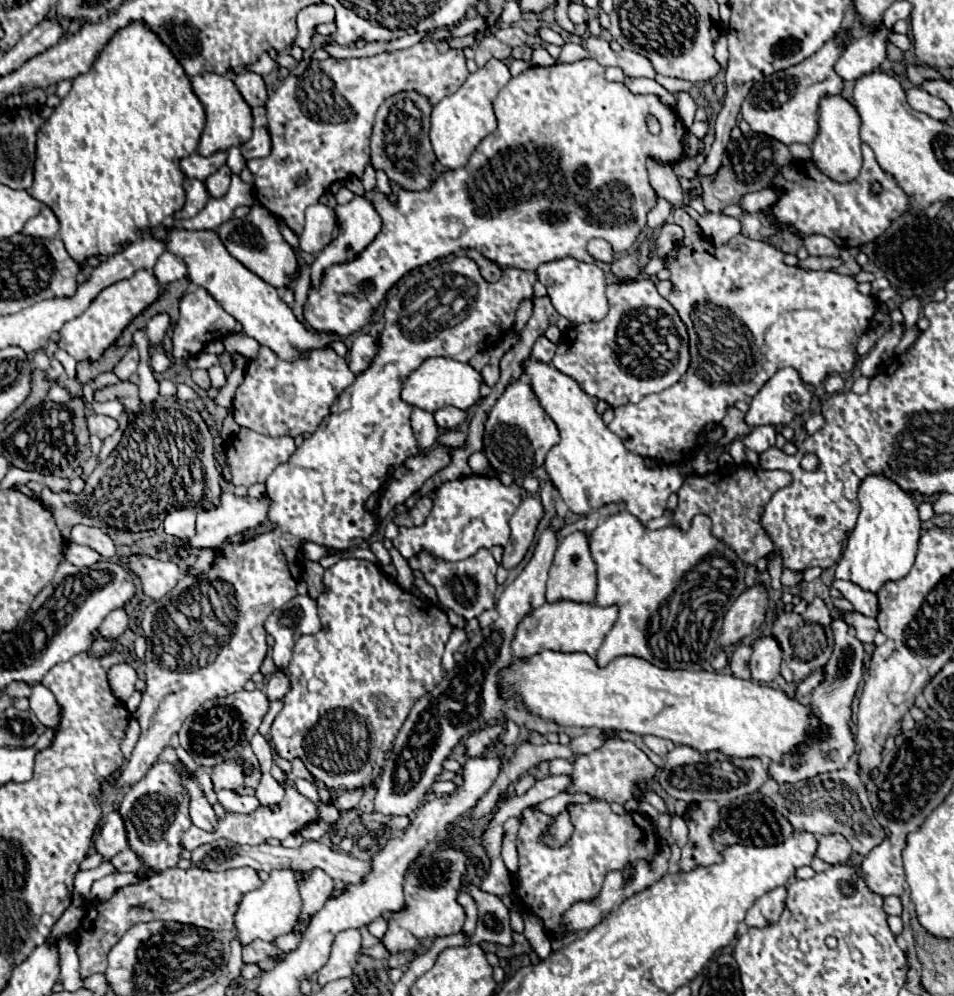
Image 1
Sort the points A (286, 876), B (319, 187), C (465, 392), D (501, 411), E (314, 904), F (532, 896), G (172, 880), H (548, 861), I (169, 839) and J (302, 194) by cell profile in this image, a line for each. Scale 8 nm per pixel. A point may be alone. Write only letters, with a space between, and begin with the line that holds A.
A
B J
C
D
E
F H
G
I

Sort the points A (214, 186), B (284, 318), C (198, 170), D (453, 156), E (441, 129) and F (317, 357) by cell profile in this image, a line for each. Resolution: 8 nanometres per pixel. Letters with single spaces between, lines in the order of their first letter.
A
B
C
D E
F

